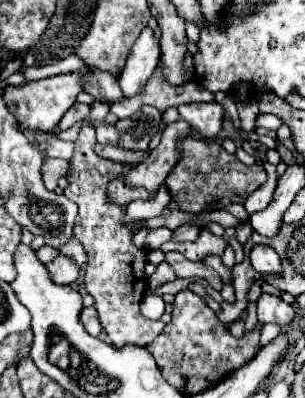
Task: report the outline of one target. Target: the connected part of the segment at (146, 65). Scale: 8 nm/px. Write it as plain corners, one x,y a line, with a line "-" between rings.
146,26
130,50
124,72
118,76
124,96
136,96
142,92
146,80
152,76
160,62
160,54
160,42
154,38
152,28

